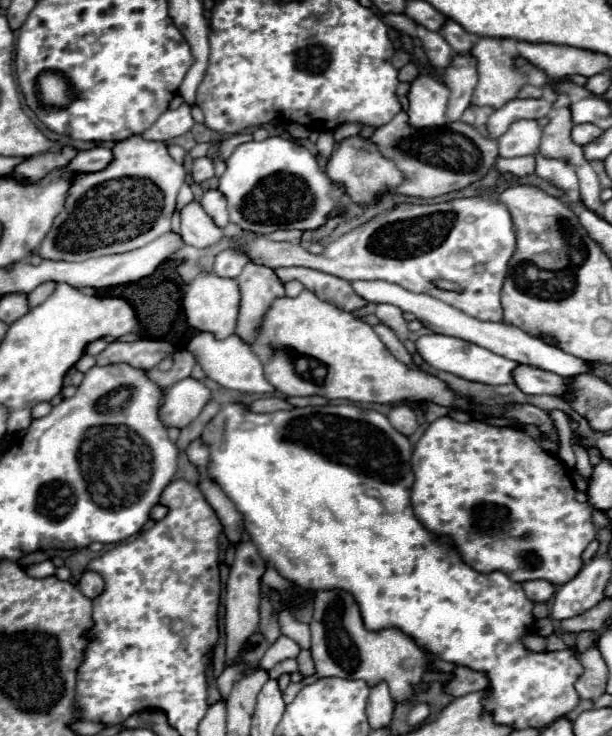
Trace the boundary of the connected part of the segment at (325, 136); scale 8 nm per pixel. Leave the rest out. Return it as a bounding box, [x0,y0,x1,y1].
[317,132,335,158]

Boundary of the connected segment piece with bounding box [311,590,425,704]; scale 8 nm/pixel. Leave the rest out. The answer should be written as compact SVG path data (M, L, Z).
M317 592L311 620L311 656L315 660L315 678L335 676L345 680L365 680L369 686L387 682L397 704L415 702L421 692L425 672L425 652L399 630L369 632L363 626L359 608L349 592Z

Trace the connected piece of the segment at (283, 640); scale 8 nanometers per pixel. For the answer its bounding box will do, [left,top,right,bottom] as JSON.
[261,636,299,668]

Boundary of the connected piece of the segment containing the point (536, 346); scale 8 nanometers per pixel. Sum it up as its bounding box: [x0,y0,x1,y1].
[351,280,589,376]

